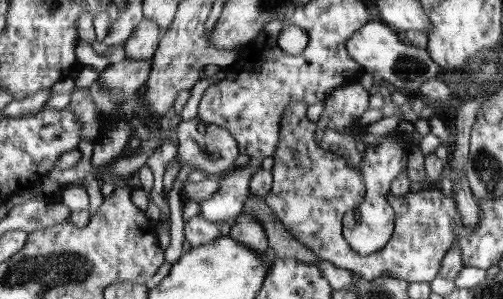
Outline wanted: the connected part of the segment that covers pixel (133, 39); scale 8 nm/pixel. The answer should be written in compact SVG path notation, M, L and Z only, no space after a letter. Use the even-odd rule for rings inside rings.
M142 18L140 24L132 31L130 39L125 41L121 56L134 61L150 61L154 57L161 38L160 26L154 21Z

